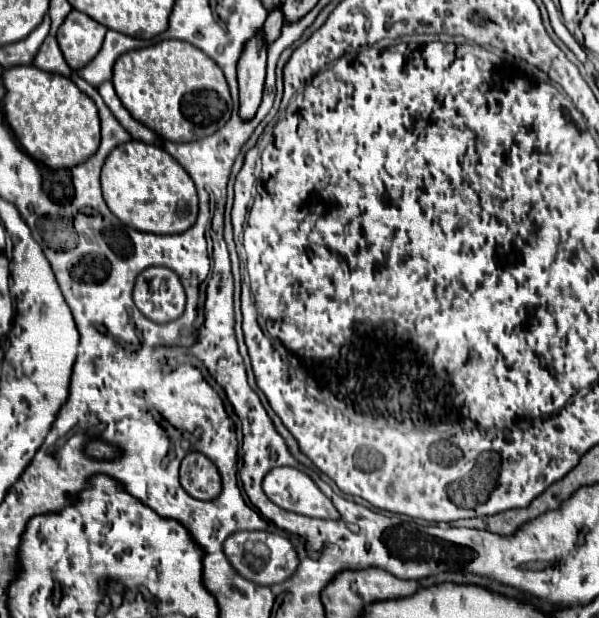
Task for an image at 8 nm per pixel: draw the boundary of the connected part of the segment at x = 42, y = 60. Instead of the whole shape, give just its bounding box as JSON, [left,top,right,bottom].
[34,35,72,77]

